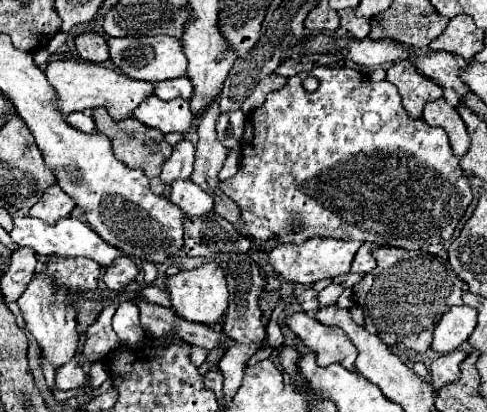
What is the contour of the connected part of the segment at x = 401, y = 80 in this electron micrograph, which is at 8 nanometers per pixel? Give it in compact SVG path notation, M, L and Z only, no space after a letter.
M412 61L394 63L388 69L386 79L396 85L402 97L402 107L410 117L422 117L424 105L442 97L442 87L436 81L430 81L422 71L418 71Z

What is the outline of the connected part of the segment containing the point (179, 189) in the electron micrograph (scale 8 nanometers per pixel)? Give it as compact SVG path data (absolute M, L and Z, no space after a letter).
M174 181L170 185L170 201L190 217L202 217L214 211L214 199L192 181Z

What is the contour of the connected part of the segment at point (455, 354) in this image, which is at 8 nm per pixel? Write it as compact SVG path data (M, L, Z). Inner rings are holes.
M456 349L452 353L446 353L442 357L438 357L432 365L430 365L430 375L432 375L432 385L434 389L440 389L446 383L452 383L454 379L458 379L458 365L468 357L468 353L464 349Z

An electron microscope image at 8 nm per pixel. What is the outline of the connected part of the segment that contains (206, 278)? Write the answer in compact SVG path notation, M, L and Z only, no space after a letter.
M204 263L190 271L180 271L178 275L166 277L166 291L170 295L174 311L186 321L214 325L222 319L228 307L228 283L218 263Z

